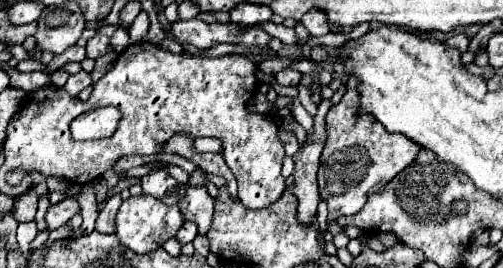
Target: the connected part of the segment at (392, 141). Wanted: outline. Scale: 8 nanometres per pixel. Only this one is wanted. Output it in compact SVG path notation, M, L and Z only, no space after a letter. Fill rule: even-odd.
M354 79L348 81L342 101L332 107L326 115L328 141L324 145L318 169L320 197L328 203L328 223L344 215L354 215L362 209L368 195L382 189L392 181L402 169L406 169L418 155L418 147L404 135L388 133L382 123L372 119L372 115L360 115L358 89Z

